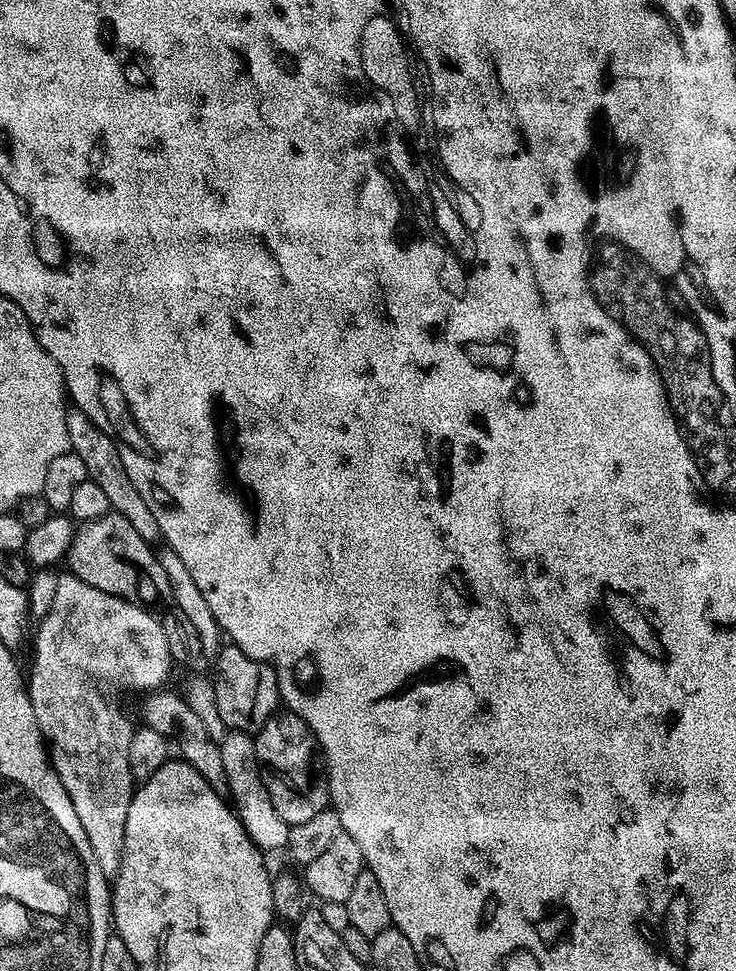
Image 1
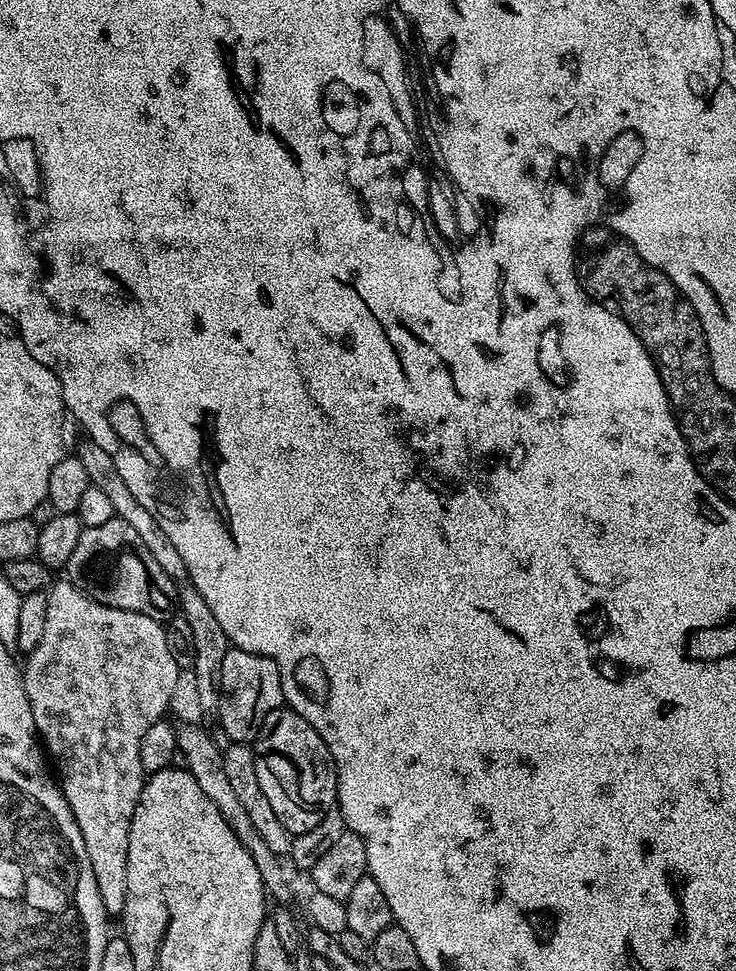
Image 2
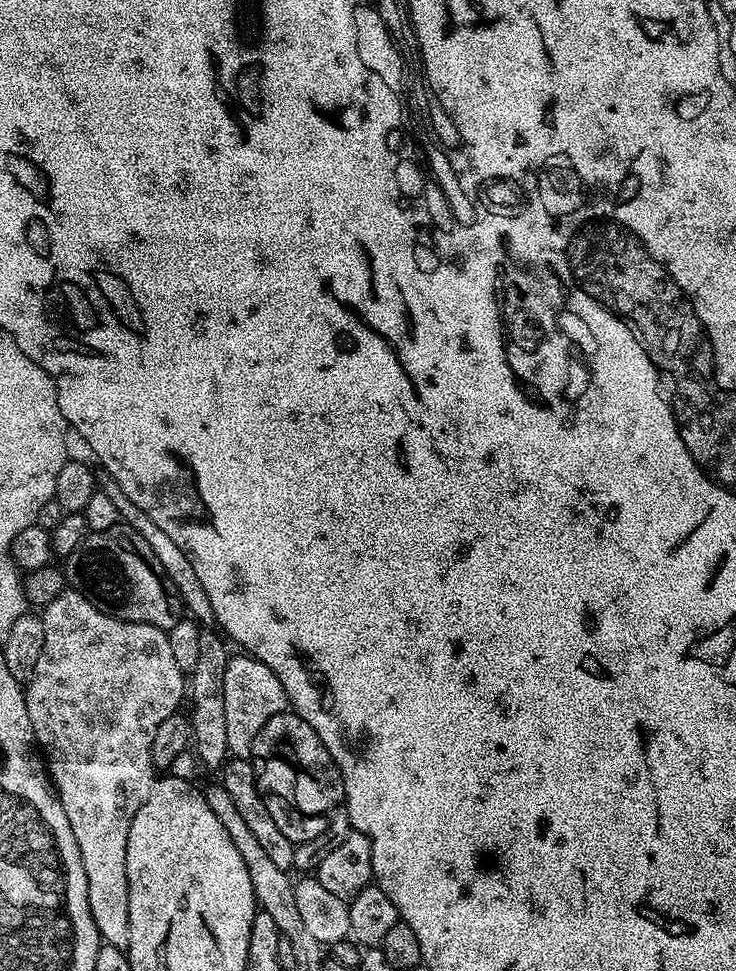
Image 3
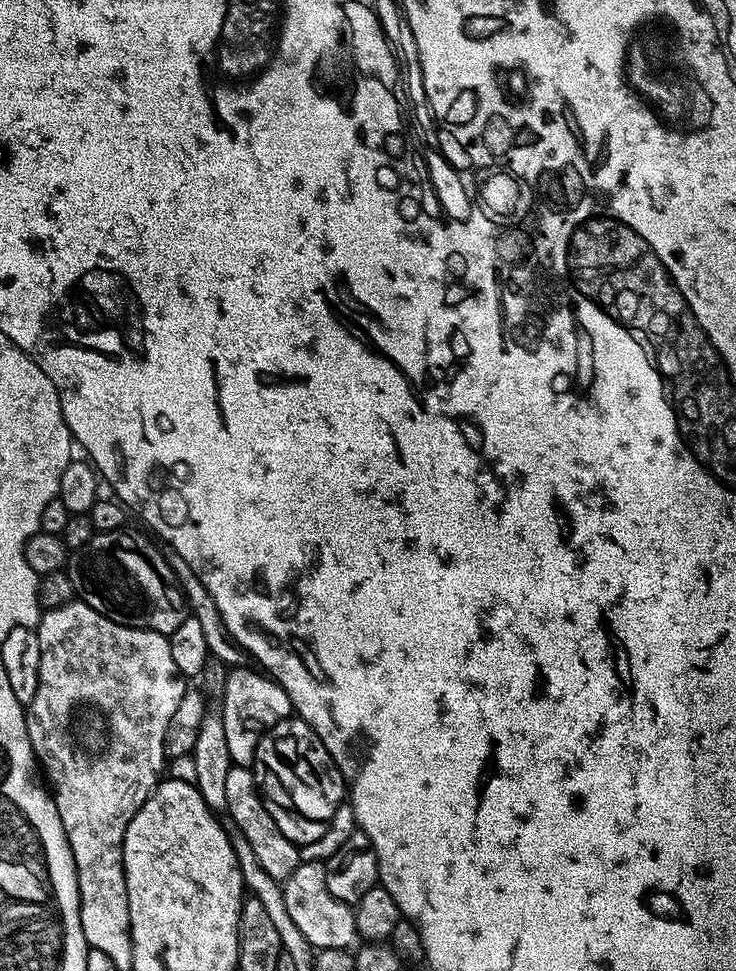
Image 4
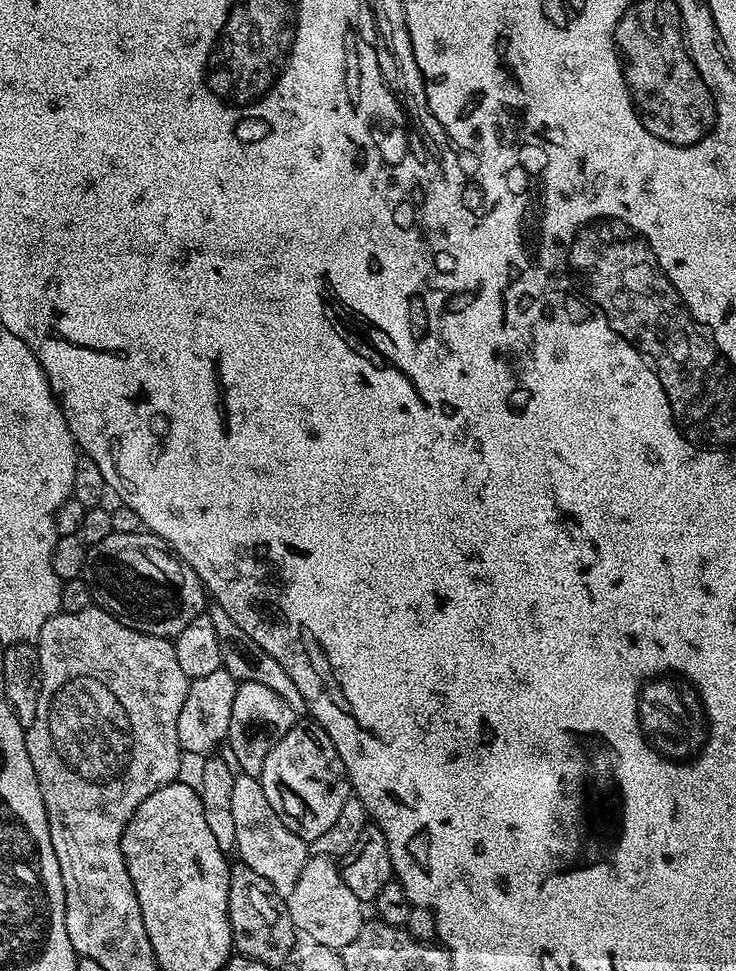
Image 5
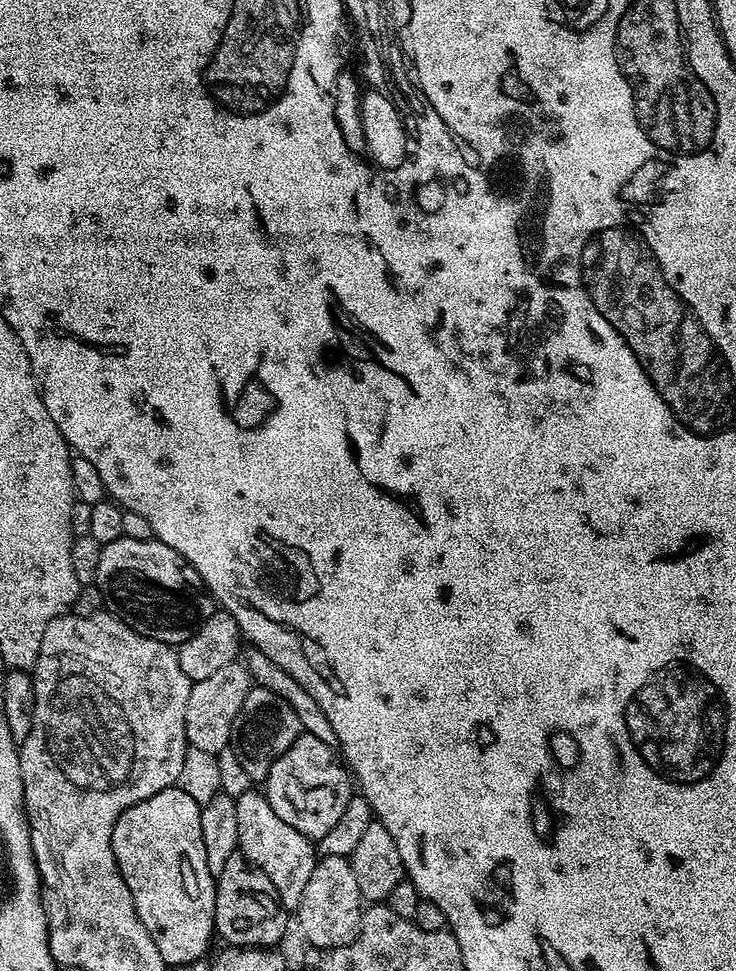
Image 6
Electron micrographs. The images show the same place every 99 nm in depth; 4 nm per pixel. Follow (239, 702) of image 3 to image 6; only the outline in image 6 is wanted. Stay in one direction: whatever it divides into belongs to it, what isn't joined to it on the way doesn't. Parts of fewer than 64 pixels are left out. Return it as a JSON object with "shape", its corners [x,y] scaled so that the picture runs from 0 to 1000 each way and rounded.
{"shape":[[[342,708],[334,715],[334,723],[329,723],[329,731],[323,731],[323,739],[318,739],[318,748],[313,752],[313,774],[321,778],[321,787],[342,803],[363,804],[367,789],[410,757],[405,744],[405,735],[378,715],[360,709]]]}

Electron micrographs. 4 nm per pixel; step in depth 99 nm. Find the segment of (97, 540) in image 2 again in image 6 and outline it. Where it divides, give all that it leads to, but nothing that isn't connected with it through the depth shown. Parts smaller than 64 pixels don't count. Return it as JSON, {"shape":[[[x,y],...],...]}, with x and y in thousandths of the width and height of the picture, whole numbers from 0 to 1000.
{"shape":[[[166,551],[155,558],[140,561],[133,575],[128,606],[136,609],[136,614],[141,617],[140,625],[171,645],[198,657],[209,657],[215,661],[235,665],[253,661],[253,657],[258,657],[258,653],[264,653],[264,649],[269,649],[269,645],[274,645],[274,641],[280,641],[280,636],[285,636],[285,632],[296,626],[269,587],[264,587],[264,583],[258,583],[253,575],[242,571],[242,566],[211,554],[189,556]]]}

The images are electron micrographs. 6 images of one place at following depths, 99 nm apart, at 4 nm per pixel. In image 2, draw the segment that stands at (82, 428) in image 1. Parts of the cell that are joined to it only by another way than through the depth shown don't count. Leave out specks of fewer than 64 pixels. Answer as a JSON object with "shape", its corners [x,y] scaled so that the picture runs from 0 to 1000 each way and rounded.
{"shape":[[[118,451],[110,453],[110,457],[101,461],[101,468],[117,483],[120,497],[133,501],[133,505],[139,505],[149,512],[159,532],[177,538],[177,543],[186,548],[188,554],[193,554],[193,558],[198,558],[198,566],[204,566],[204,571],[209,571],[215,583],[220,583],[220,587],[226,587],[228,593],[240,599],[254,598],[255,588],[253,579],[247,579],[247,571],[242,571],[242,566],[236,566],[236,558],[231,558],[231,554],[226,554],[226,550],[220,546],[220,542],[215,542],[209,529],[204,529],[204,525],[198,525],[198,521],[193,521],[193,517],[188,517],[188,513],[182,513],[182,509],[177,509],[171,496],[166,493],[166,488],[160,488],[160,480],[155,480],[155,472],[149,472],[149,468],[144,468],[144,463],[139,463],[139,459],[125,456]]]}

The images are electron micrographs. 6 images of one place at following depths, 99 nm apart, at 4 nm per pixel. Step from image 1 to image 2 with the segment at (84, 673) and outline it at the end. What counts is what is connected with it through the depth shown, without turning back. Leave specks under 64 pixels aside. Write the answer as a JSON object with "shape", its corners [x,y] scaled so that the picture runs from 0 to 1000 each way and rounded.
{"shape":[[[91,599],[72,600],[64,615],[61,653],[57,654],[57,659],[50,667],[37,677],[38,685],[34,683],[30,688],[35,719],[41,723],[41,731],[46,735],[53,761],[57,763],[73,791],[73,786],[76,786],[75,794],[79,796],[82,814],[87,817],[90,826],[101,838],[101,847],[106,847],[106,855],[111,855],[111,867],[117,867],[117,881],[122,884],[122,896],[128,896],[128,908],[133,908],[133,921],[139,923],[139,933],[148,941],[156,941],[156,939],[163,941],[167,940],[171,929],[171,880],[177,871],[177,851],[198,802],[198,796],[193,789],[193,759],[197,758],[198,752],[204,752],[204,748],[224,740],[223,732],[227,731],[228,724],[232,723],[234,716],[239,713],[239,703],[245,700],[247,689],[231,674],[231,665],[226,661],[226,647],[219,640],[204,636],[198,632],[144,624],[139,620],[122,616],[111,607]]]}

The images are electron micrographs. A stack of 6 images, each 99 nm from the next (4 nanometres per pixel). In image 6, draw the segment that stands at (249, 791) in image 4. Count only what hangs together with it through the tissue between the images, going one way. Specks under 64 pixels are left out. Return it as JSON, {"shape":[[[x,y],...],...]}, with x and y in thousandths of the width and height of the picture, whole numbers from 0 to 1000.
{"shape":[[[357,815],[332,816],[327,820],[319,821],[319,826],[323,838],[325,876],[330,877],[332,883],[351,896],[356,896],[356,900],[361,900],[361,904],[367,904],[383,934],[389,937],[402,937],[410,928],[410,921],[414,920],[416,912],[420,911],[421,900],[427,898],[432,885],[432,877],[425,866],[420,865],[417,861],[405,859],[405,855],[399,855],[399,851],[389,851],[389,847],[383,847],[383,842],[378,842],[378,838],[372,838],[372,830],[367,830],[364,821]]]}

